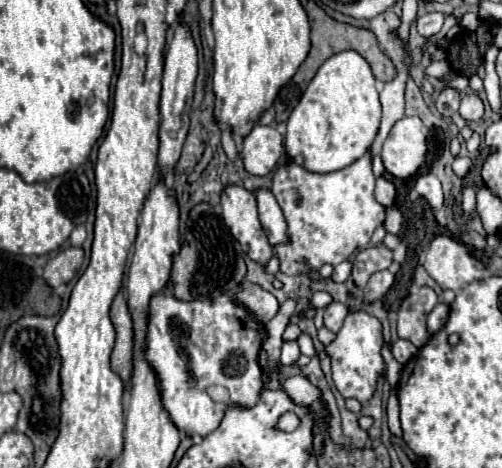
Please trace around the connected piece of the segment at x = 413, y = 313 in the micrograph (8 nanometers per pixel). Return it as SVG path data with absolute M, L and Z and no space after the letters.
M423 286L423 288L419 288L417 294L407 296L399 308L399 318L397 318L399 338L413 342L417 348L425 346L425 342L429 340L425 318L437 302L439 302L439 298L429 286Z

